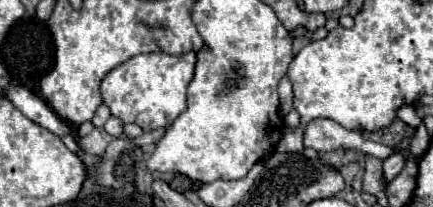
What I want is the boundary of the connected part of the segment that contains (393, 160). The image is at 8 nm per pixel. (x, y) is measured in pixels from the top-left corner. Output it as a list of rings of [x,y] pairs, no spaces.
[[[390,155],[388,159],[384,159],[384,179],[386,183],[390,183],[404,167],[404,157],[402,155]]]

